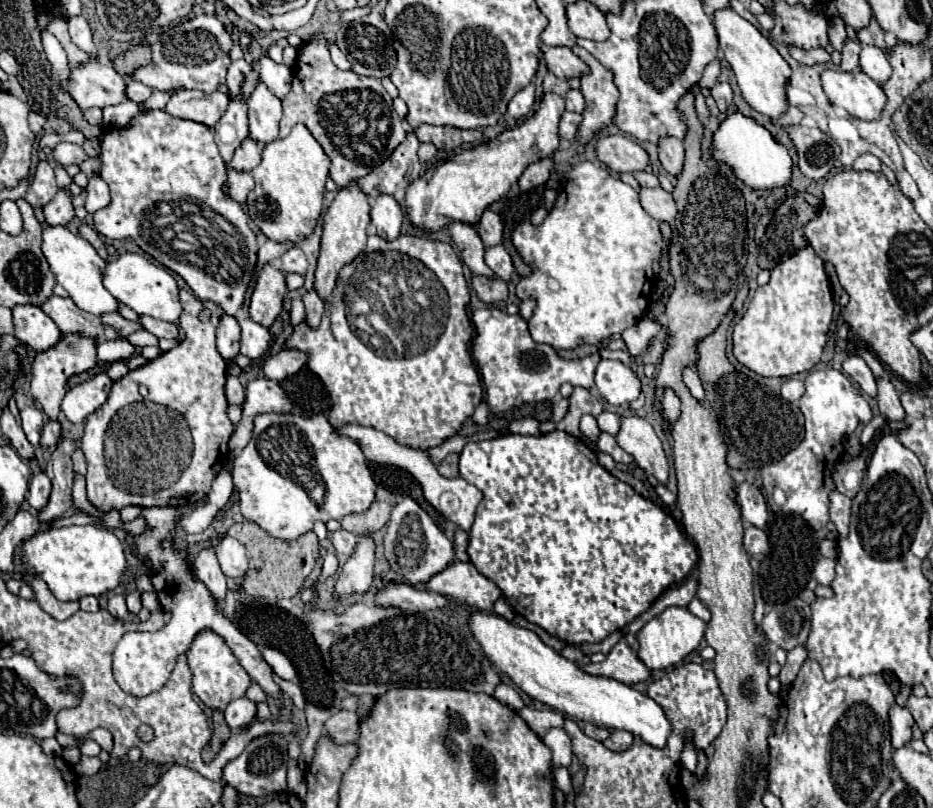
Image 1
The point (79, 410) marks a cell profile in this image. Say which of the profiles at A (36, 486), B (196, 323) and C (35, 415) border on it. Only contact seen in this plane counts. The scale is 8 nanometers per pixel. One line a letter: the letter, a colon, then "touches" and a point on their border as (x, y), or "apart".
A: apart
B: touches (101, 404)
C: apart

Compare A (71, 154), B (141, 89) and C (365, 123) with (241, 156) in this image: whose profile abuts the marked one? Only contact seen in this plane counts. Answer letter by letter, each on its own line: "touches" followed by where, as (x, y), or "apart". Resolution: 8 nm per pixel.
A: apart
B: apart
C: apart

